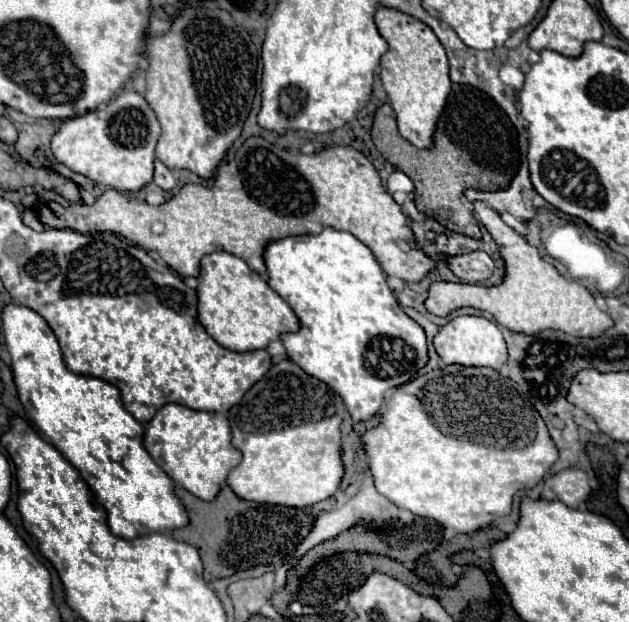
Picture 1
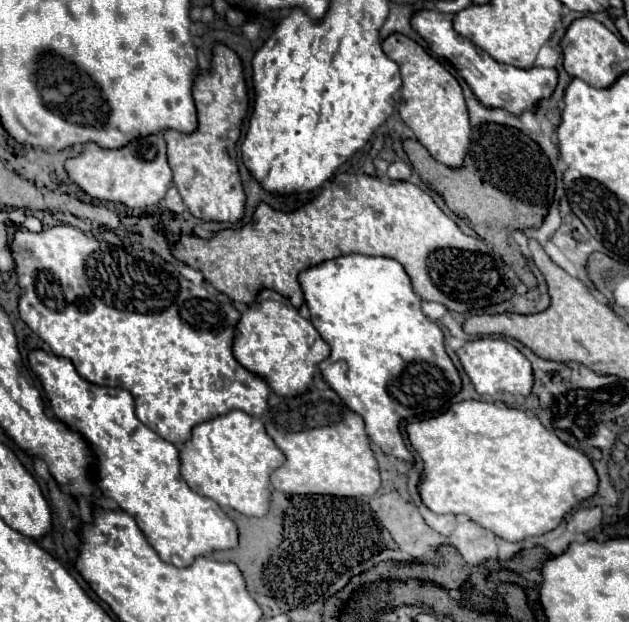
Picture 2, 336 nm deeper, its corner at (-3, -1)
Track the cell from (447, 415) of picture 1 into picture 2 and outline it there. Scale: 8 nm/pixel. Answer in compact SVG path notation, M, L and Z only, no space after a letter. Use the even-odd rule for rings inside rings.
M468 400L468 402L451 403L444 411L438 413L436 418L430 420L422 420L422 422L412 422L408 424L408 438L412 448L418 452L418 456L424 460L424 478L422 478L422 486L420 486L420 494L422 494L422 502L436 514L464 514L468 518L472 518L474 522L478 522L480 526L492 530L496 536L508 540L508 542L520 542L524 538L530 536L542 536L550 530L554 530L568 512L572 512L580 502L592 498L598 492L598 474L590 462L590 458L576 450L576 448L568 448L556 434L552 434L548 428L544 428L544 424L536 418L536 416L528 416L526 412L518 410L518 408L510 408L506 404L492 404L492 402L476 402L476 400Z

